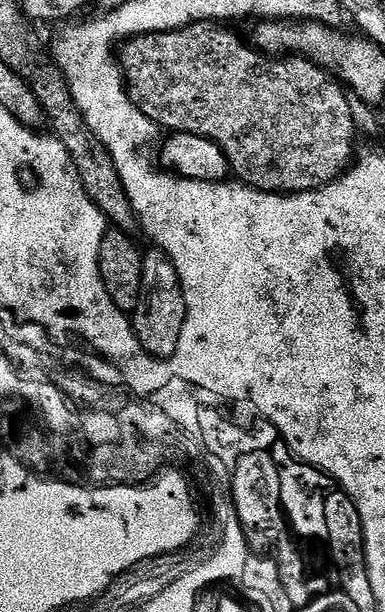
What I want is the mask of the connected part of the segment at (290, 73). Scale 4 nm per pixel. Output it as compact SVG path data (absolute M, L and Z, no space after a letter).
M216 21L197 22L185 26L181 30L163 31L162 34L139 35L130 38L119 50L120 68L124 74L125 87L130 100L139 108L141 114L146 114L158 127L179 134L194 134L200 138L219 144L219 148L227 156L229 169L246 186L254 186L263 194L302 194L308 190L317 190L329 182L334 182L349 169L355 158L353 137L357 134L357 122L353 119L353 106L346 87L328 69L322 68L316 61L304 56L273 56L269 57L245 42L237 34L224 30L224 25Z

